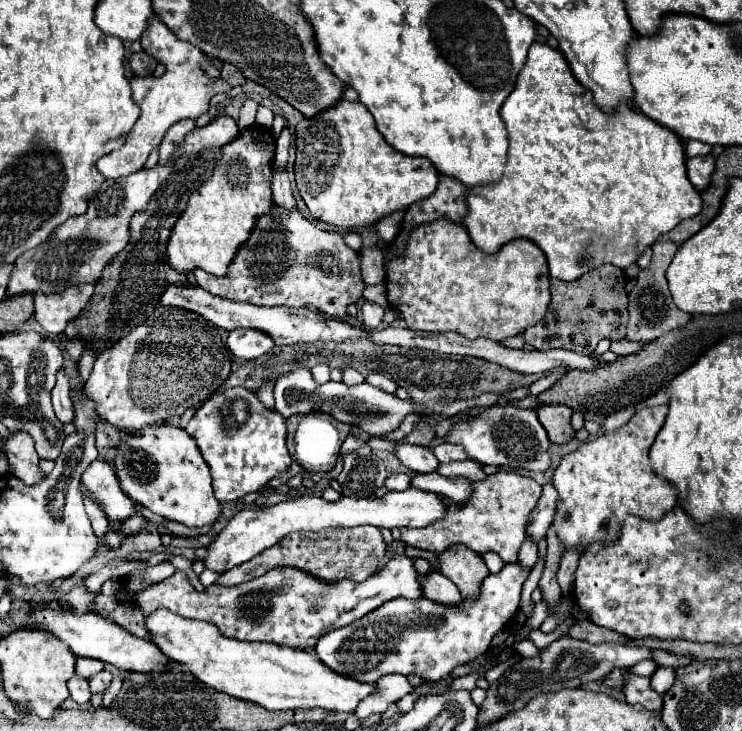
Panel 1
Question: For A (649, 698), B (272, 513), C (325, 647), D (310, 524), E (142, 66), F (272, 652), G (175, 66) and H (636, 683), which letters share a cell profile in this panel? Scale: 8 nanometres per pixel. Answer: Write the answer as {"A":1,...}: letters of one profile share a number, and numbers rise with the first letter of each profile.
{"A":1,"B":2,"C":3,"D":2,"E":4,"F":5,"G":6,"H":1}

